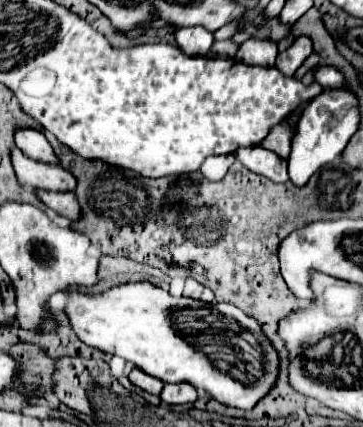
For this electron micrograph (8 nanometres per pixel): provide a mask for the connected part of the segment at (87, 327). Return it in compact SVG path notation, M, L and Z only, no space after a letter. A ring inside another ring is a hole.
M141 280L123 282L101 294L67 290L67 314L73 332L81 342L105 354L117 354L163 382L189 382L209 392L217 402L251 410L277 380L279 358L271 342L263 336L257 320L231 304L205 304L193 298L173 298L167 290Z

